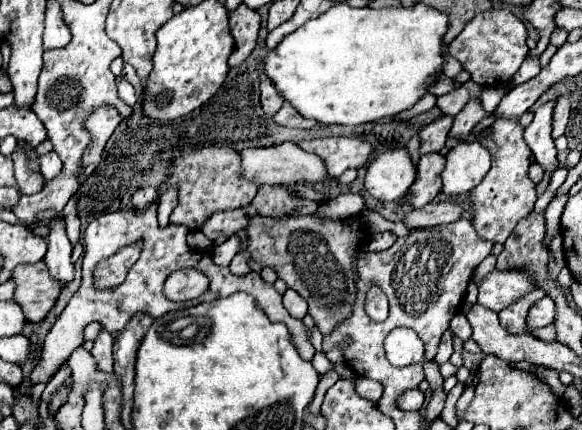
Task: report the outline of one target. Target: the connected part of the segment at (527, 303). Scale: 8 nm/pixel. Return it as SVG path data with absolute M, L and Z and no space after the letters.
M533 290L533 292L525 294L523 298L519 298L517 302L509 304L507 308L503 308L503 310L498 313L503 328L511 328L511 332L521 332L521 330L525 330L527 312L529 312L529 308L531 308L539 298L543 298L543 292L541 292L541 290Z

